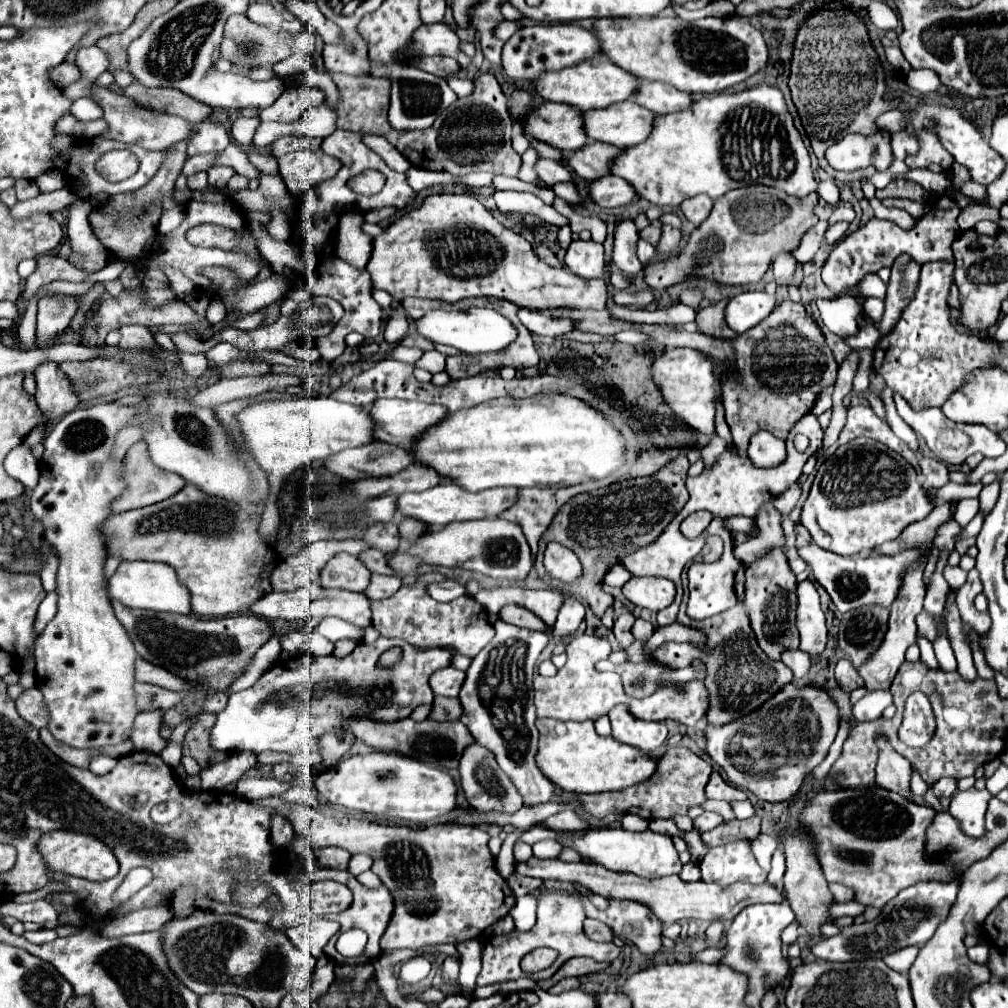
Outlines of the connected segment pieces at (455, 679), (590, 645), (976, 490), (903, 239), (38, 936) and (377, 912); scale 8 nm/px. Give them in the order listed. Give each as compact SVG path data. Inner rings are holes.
M449 666L431 676L431 688L437 696L459 696L463 680L465 680L465 672Z
M587 634L577 635L566 645L566 649L569 652L567 664L555 676L534 677L534 704L537 716L549 716L557 720L597 720L599 716L607 714L615 704L625 704L629 700L617 674L595 670L595 662L607 658L611 652L607 640Z
M981 481L972 485L949 482L940 489L931 488L930 492L934 494L938 500L951 501L954 499L961 500L969 497L978 497L983 487Z
M929 210L923 218L917 220L917 226L913 230L903 230L895 222L889 220L877 220L871 218L863 226L859 226L855 232L847 234L843 240L839 240L831 254L827 256L821 276L823 282L831 288L833 294L843 294L845 290L853 288L865 274L877 272L883 266L891 266L893 260L899 254L909 254L915 258L917 264L925 264L931 260L953 260L951 244L955 236L961 236L961 230L957 226L959 210Z
M45 928L45 930L39 930L39 932L25 932L23 936L33 944L43 944L43 942L53 942L57 938L57 932Z
M351 876L349 888L351 888L351 892L353 892L353 896L355 896L355 902L353 902L345 912L337 914L335 920L341 924L341 932L351 930L351 928L361 928L361 930L367 932L369 940L367 940L365 952L363 952L361 956L357 956L357 958L345 958L345 956L341 956L341 954L335 950L335 942L329 942L329 944L323 948L323 952L325 952L333 962L337 962L337 964L365 964L365 962L375 960L375 958L381 954L379 938L381 938L383 932L387 930L387 922L391 920L391 914L393 914L393 910L395 910L395 902L393 902L393 898L391 898L391 892L389 892L387 886L383 886L383 884L381 884L379 888L367 888L367 886L363 886L355 876Z

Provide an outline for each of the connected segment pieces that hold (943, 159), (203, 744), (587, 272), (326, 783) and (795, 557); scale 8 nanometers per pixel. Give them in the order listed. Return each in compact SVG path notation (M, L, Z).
M921 130L919 132L919 150L915 156L907 156L909 168L929 168L935 172L945 172L951 168L953 158L943 150L943 144L939 142L939 136L933 130Z
M199 712L195 726L187 732L187 736L184 738L183 755L193 757L202 769L210 766L209 757L217 752L207 742L207 730L211 730L209 728L211 724L215 724L215 716L213 714L207 714L207 712Z
M593 240L571 242L565 254L565 264L579 278L601 278L605 272L603 244Z
M393 752L357 754L341 760L325 772L317 772L315 784L327 802L379 816L403 818L421 826L449 814L457 806L457 784L447 770Z
M787 550L787 558L789 558L789 566L795 574L803 572L807 568L807 564L803 562L803 558L799 558L799 552L797 550Z

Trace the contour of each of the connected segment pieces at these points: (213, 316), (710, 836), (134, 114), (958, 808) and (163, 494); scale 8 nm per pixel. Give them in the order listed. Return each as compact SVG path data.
M219 298L211 300L211 302L209 302L209 308L207 308L205 318L207 318L211 324L219 324L219 322L221 322L225 316L227 316L227 310L225 310L223 302L221 302Z
M753 816L749 820L733 820L727 824L719 824L717 828L703 832L701 840L707 848L713 848L723 842L735 842L735 840L743 840L743 838L753 840L757 836L759 836L759 816Z
M95 82L91 84L91 92L93 92L93 100L103 108L105 120L109 124L109 132L103 134L103 138L121 140L127 144L139 144L147 150L165 150L185 138L191 138L191 134L193 134L191 122L187 122L179 116L159 114L155 110L143 110L143 106L135 106L135 102L131 102L131 98L117 94L113 90L107 90L103 86L97 86Z
M973 786L953 796L949 812L953 818L961 822L961 828L965 834L979 838L985 834L985 810L989 800L991 800L991 794L987 790L977 790Z
M137 442L137 444L133 444L133 446L127 450L123 478L125 478L125 482L129 484L129 488L111 504L111 508L113 508L115 514L127 512L127 510L133 510L133 508L143 508L143 506L149 506L149 504L157 504L157 502L161 502L161 500L171 498L173 494L177 494L177 492L185 486L185 480L183 480L183 478L179 478L179 476L173 474L173 472L159 470L159 468L151 462L149 450L147 450L147 442Z

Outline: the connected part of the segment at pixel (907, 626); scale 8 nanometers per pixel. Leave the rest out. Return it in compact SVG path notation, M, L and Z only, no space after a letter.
M927 558L921 560L909 574L905 576L905 584L901 586L899 598L891 606L891 616L889 616L889 630L885 634L885 640L881 648L859 668L861 678L865 680L867 690L889 690L891 682L899 670L899 666L905 662L905 650L909 646L917 644L917 626L915 626L915 616L923 610L923 598L925 598L925 584L923 584L923 568L927 564Z

